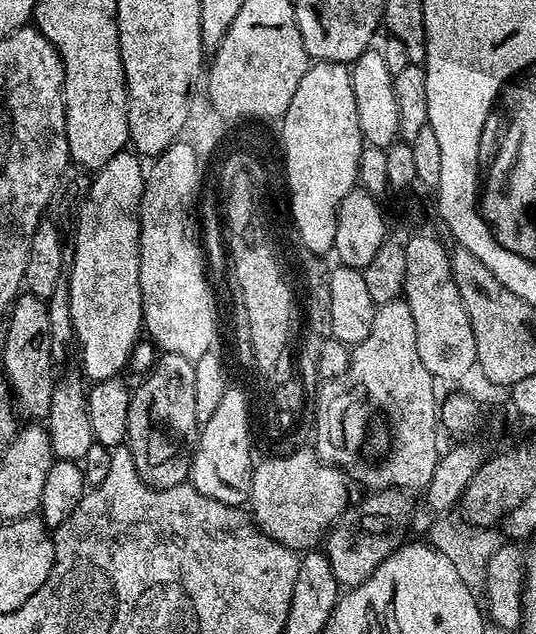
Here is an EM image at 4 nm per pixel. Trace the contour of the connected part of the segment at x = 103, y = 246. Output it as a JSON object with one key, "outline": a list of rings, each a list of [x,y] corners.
{"outline":[[[135,153],[114,156],[110,164],[95,171],[88,193],[78,207],[76,247],[70,250],[66,281],[74,342],[80,345],[80,358],[84,361],[83,377],[92,382],[117,377],[140,334],[142,338],[140,197],[145,177],[145,163]]]}

